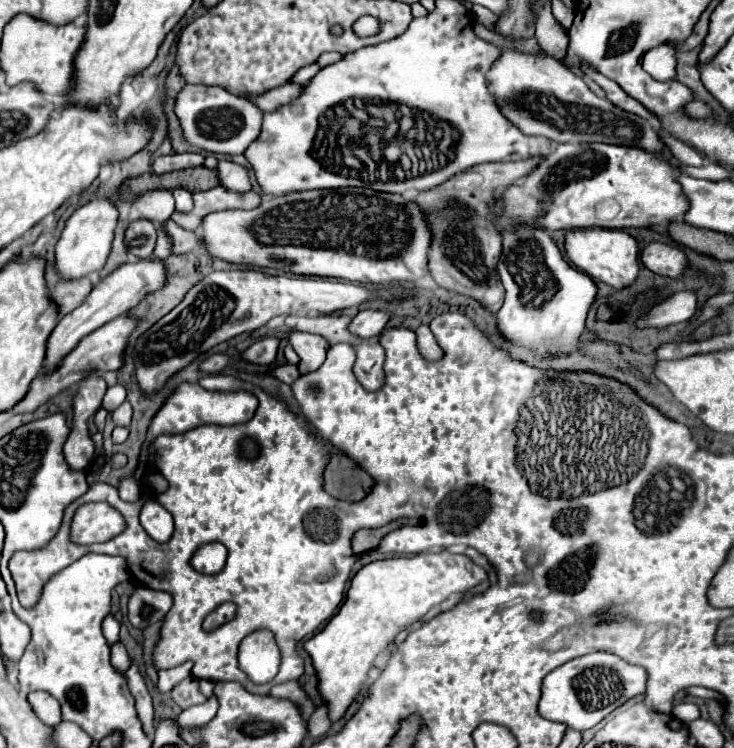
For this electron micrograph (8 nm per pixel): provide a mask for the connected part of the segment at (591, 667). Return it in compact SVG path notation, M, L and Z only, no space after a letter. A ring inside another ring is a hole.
M598 651L576 657L554 669L550 675L546 675L538 709L540 715L550 721L560 721L572 729L586 731L598 725L624 701L632 699L634 695L642 695L644 689L646 689L646 671L642 667L630 665L612 653Z

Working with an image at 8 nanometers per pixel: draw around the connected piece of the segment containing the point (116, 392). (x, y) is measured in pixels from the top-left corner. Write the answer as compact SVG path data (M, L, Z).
M116 383L116 385L108 387L108 391L106 391L106 395L104 395L104 407L110 409L110 411L114 411L124 399L126 399L126 389Z

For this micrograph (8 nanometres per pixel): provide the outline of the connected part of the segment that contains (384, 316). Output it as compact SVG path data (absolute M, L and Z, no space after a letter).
M365 309L358 311L349 325L349 331L362 338L370 338L379 335L390 320L390 315L383 310Z

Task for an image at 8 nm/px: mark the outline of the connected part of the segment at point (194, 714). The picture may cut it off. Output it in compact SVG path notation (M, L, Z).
M212 695L206 703L184 709L184 711L180 713L178 721L180 721L182 727L190 727L190 731L192 731L194 727L206 727L206 723L210 723L210 719L214 719L216 709L218 709L218 701L216 701L216 697Z

